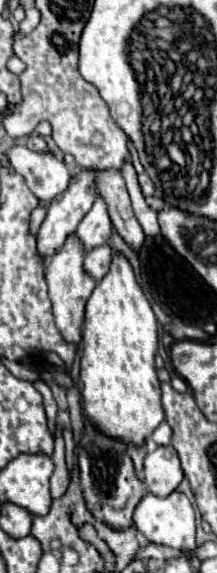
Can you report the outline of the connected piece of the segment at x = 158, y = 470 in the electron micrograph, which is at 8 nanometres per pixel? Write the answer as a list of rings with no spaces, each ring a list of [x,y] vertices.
[[[166,447],[152,449],[144,459],[144,481],[148,491],[156,497],[168,497],[182,481],[184,473],[176,451]]]

